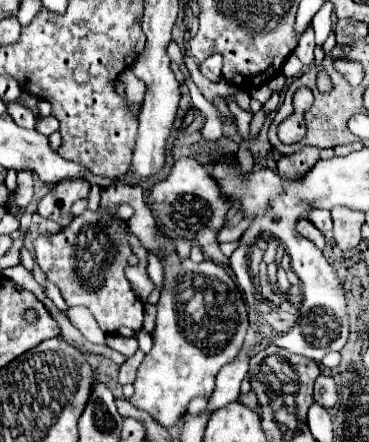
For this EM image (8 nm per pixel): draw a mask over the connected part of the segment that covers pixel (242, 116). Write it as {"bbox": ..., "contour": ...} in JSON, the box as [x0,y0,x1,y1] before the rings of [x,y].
{"bbox":[228,102,252,140],"contour":[[[235,102],[228,103],[229,110],[233,113],[237,122],[237,129],[241,135],[241,140],[249,134],[249,125],[252,121],[252,114],[241,109]]]}

